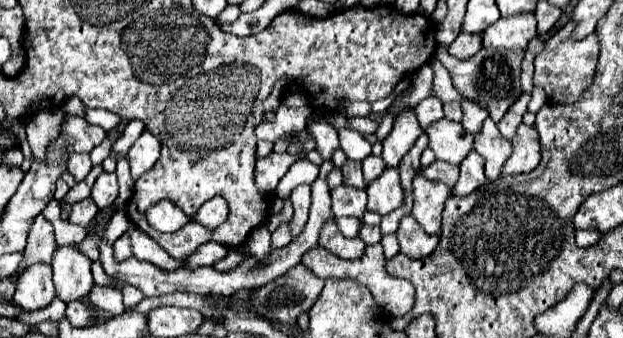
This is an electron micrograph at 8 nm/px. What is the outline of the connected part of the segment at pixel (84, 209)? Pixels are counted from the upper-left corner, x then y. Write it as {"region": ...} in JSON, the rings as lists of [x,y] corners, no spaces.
{"region":[[[87,198],[87,200],[81,200],[81,202],[72,205],[68,221],[80,226],[89,226],[91,218],[93,218],[97,212],[99,212],[99,208],[95,206],[95,202],[93,202],[91,198]]]}

